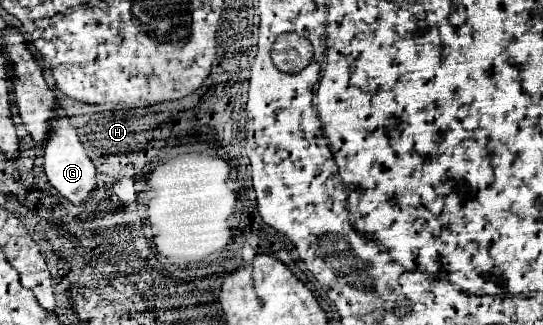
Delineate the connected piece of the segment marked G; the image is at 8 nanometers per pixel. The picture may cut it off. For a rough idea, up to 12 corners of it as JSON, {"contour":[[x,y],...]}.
{"contour":[[63,109],[51,121],[45,173],[73,205],[97,189],[97,169]]}

